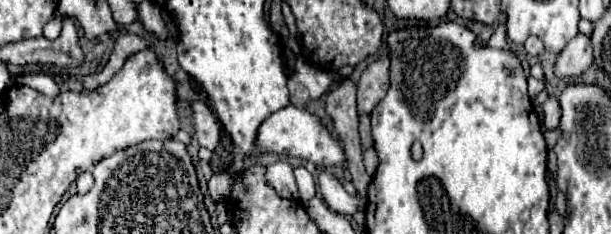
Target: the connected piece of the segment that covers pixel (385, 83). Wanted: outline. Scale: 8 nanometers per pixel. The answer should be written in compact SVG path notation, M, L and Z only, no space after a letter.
M390 59L372 61L358 81L358 113L370 115L390 89Z

